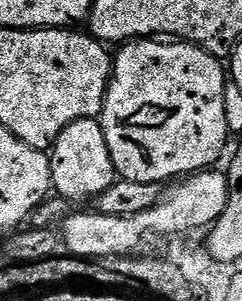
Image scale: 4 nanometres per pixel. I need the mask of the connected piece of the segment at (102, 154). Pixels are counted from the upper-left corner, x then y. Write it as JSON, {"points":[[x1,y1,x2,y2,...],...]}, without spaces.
{"points":[[97,119,72,122,64,130,64,134,56,138,48,155,51,162,53,191,63,201,92,202,97,196,104,194,104,190,108,190,108,186,112,186,115,182,116,173,112,154,106,145,102,125]]}

